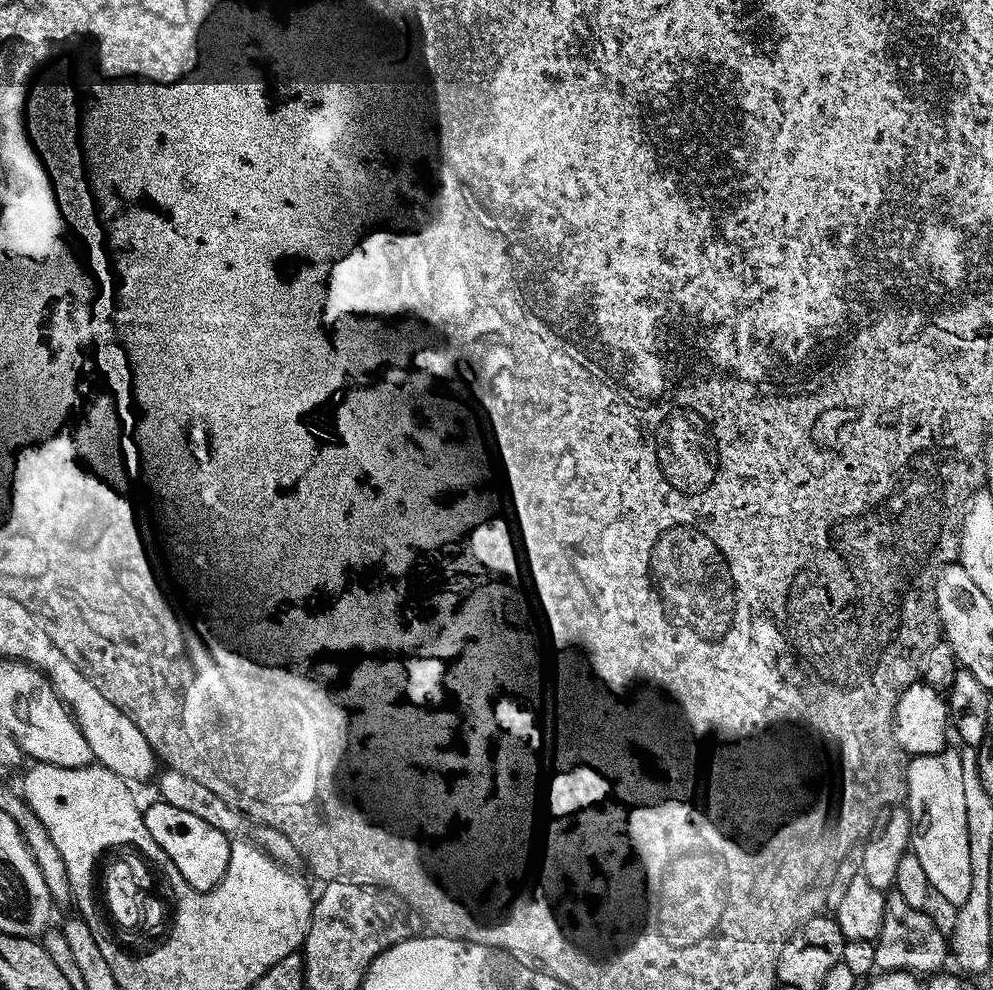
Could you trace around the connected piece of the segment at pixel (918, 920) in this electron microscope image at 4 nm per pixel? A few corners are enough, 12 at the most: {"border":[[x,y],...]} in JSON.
{"border":[[893,891],[875,941],[880,972],[935,974],[950,944]]}

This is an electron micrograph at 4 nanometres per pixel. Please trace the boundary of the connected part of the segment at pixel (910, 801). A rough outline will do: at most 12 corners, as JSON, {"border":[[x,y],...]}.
{"border":[[961,753],[904,768],[910,852],[951,906],[970,896]]}

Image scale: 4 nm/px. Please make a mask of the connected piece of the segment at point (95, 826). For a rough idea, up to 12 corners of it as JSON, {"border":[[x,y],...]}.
{"border":[[36,762],[24,803],[69,882],[96,892],[105,849],[157,850],[129,781]]}

